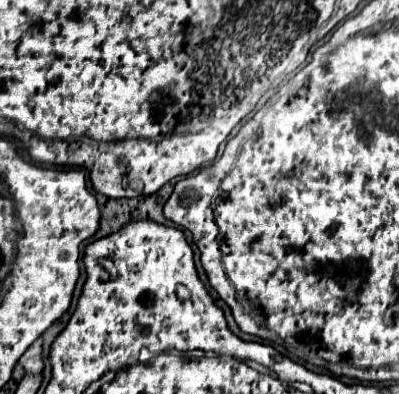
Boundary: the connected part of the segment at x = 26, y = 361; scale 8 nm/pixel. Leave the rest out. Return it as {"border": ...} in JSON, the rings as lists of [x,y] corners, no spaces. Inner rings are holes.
{"border":[[[36,339],[28,347],[28,351],[20,357],[18,365],[30,375],[38,375],[44,369],[44,363],[42,363],[42,339]]]}

